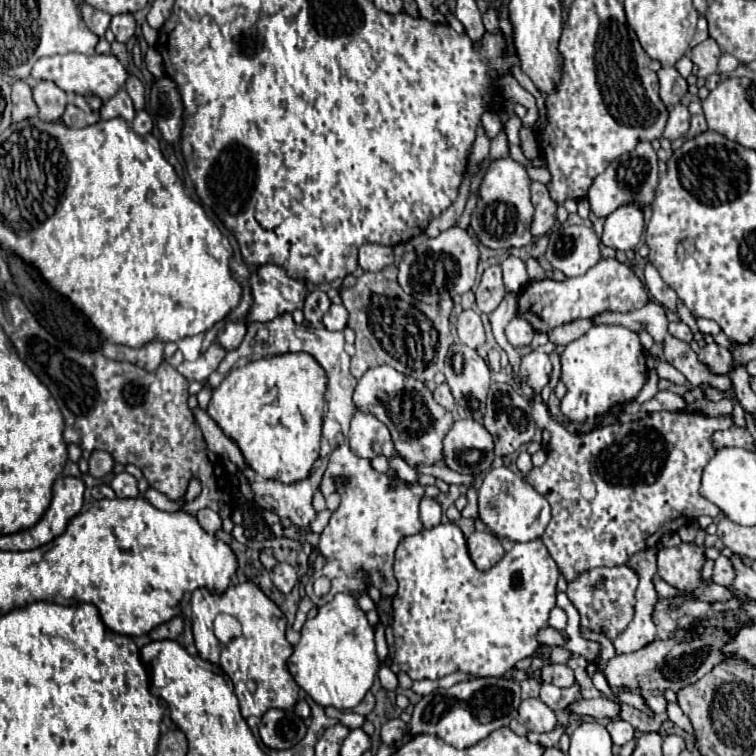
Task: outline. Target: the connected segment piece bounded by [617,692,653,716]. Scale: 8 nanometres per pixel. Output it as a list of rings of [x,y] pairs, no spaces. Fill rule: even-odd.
[[[623,692],[623,696],[617,696],[619,698],[619,702],[625,702],[625,704],[631,704],[631,706],[635,706],[637,710],[641,710],[643,714],[647,714],[647,716],[653,716],[653,712],[651,712],[651,708],[647,706],[647,702],[645,702],[645,698],[639,694],[639,692]]]

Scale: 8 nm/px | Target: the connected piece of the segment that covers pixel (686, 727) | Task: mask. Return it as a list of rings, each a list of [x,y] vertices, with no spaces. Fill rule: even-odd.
[[[671,702],[667,703],[666,713],[668,718],[678,727],[682,728],[685,732],[690,735],[693,734],[693,728],[689,718],[683,713],[678,704],[673,704]]]

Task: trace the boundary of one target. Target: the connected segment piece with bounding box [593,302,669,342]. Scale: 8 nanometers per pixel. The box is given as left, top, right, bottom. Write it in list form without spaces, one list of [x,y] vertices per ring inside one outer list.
[[[649,302],[645,304],[643,308],[639,310],[633,310],[633,312],[601,312],[593,318],[595,324],[621,324],[621,326],[627,326],[629,330],[635,330],[635,332],[641,332],[647,330],[655,342],[665,342],[669,338],[669,332],[667,332],[667,316],[665,316],[665,310],[663,306],[659,306],[657,302]]]

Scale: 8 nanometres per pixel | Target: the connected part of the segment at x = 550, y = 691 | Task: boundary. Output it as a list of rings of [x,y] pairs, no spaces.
[[[541,684],[541,700],[553,710],[553,712],[563,712],[571,702],[575,702],[577,698],[581,698],[579,694],[579,686],[571,686],[571,688],[557,688],[553,684]]]

